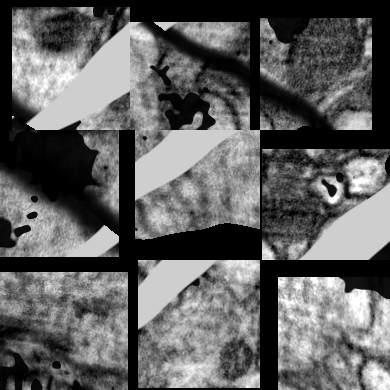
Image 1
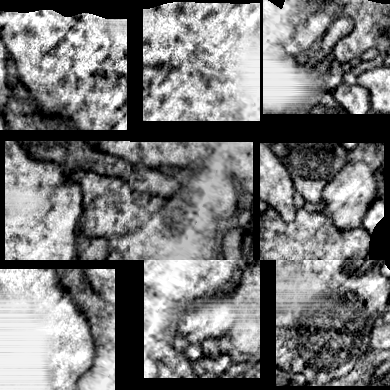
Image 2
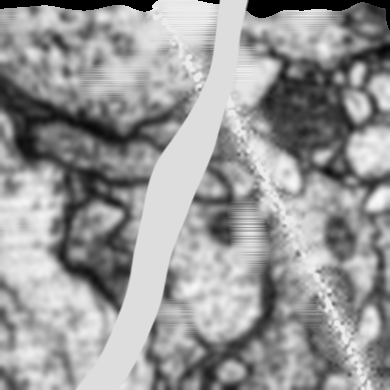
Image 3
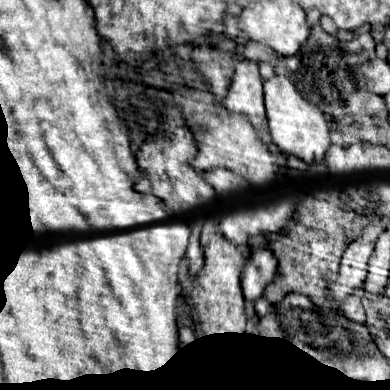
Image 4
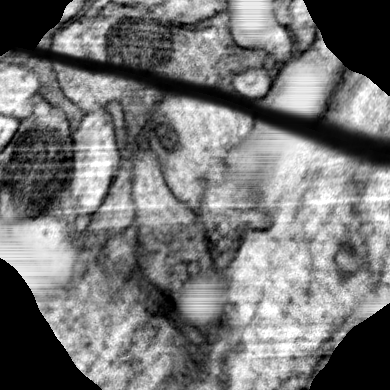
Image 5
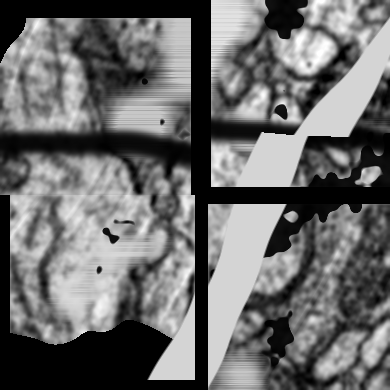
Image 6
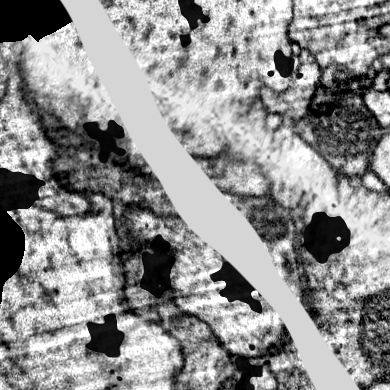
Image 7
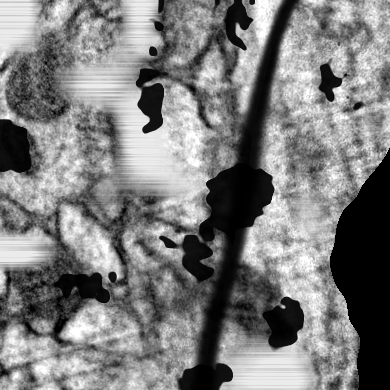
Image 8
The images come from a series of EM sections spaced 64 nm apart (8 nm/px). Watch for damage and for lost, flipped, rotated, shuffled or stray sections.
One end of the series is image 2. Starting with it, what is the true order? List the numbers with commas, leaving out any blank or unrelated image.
2, 1, 7, 3, 8, 5, 6, 4

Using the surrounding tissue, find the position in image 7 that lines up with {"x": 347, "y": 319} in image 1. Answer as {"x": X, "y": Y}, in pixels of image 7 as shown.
{"x": 267, "y": 88}

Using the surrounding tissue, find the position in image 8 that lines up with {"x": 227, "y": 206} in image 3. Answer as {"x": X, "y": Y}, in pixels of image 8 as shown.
{"x": 152, "y": 216}

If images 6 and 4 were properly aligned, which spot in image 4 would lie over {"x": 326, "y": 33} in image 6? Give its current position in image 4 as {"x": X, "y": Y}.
{"x": 293, "y": 7}

